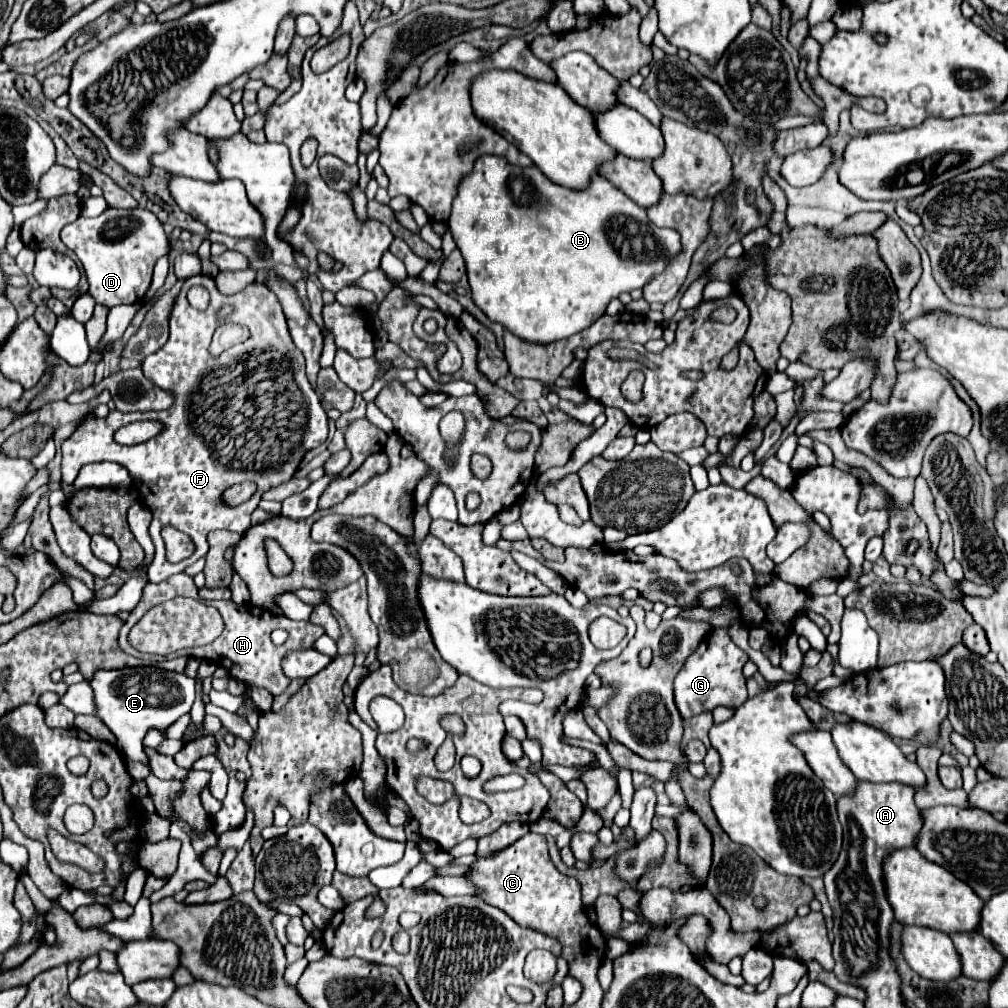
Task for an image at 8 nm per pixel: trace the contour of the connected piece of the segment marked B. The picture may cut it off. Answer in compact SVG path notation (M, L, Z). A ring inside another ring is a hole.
M483 155L483 157L475 159L473 171L467 177L463 177L461 185L457 187L457 195L455 195L455 201L451 205L451 217L449 217L447 225L451 229L451 235L457 243L463 259L465 259L469 285L473 289L473 301L487 313L487 317L491 321L501 323L517 337L531 341L531 343L553 343L559 339L567 339L571 335L579 333L581 329L589 327L595 319L599 319L605 313L607 303L613 297L619 297L623 291L633 291L633 289L643 287L653 275L657 275L665 269L667 259L671 259L673 255L677 255L681 251L681 241L679 241L677 231L655 227L647 219L647 211L643 207L635 205L627 195L623 195L615 185L611 185L603 175L595 173L591 177L591 183L587 189L575 191L575 189L561 187L561 185L549 181L537 167L515 167L507 159L495 157L495 155Z

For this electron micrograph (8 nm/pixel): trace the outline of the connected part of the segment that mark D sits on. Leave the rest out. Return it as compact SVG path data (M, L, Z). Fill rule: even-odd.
M105 209L99 217L79 217L63 227L61 241L79 257L89 279L89 295L105 307L141 301L151 285L155 261L171 253L161 221L147 209Z

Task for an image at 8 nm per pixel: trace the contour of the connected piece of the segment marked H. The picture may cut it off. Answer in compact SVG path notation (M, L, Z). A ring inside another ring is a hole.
M207 601L213 605L223 621L225 621L225 631L205 647L193 647L193 649L181 649L173 657L187 655L187 657L197 657L197 659L209 659L229 671L231 677L243 681L243 683L255 683L259 687L269 689L273 695L279 695L285 691L289 685L289 679L281 673L281 659L289 649L305 649L311 647L313 641L325 633L323 627L313 625L311 621L293 621L289 617L275 615L273 611L265 611L261 607L255 607L251 603L247 605L237 605L235 601ZM273 629L285 629L289 633L287 641L283 645L273 645L271 643L271 631Z

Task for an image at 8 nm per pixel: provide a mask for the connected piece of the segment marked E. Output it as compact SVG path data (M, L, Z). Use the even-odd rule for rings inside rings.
M123 667L99 669L89 679L95 701L95 717L99 717L117 737L117 749L125 761L145 761L143 739L149 729L165 731L181 715L187 715L195 703L195 681L183 673L159 667Z

